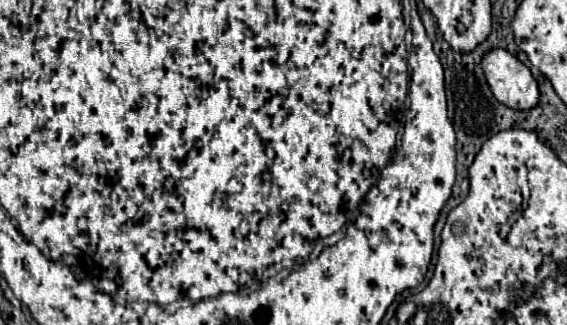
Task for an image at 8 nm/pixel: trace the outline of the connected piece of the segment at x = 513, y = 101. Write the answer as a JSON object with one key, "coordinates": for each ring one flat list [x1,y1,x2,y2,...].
{"coordinates":[[490,49,482,57,482,69,494,97,512,109,532,109,538,101,538,83,530,69,506,49]]}

